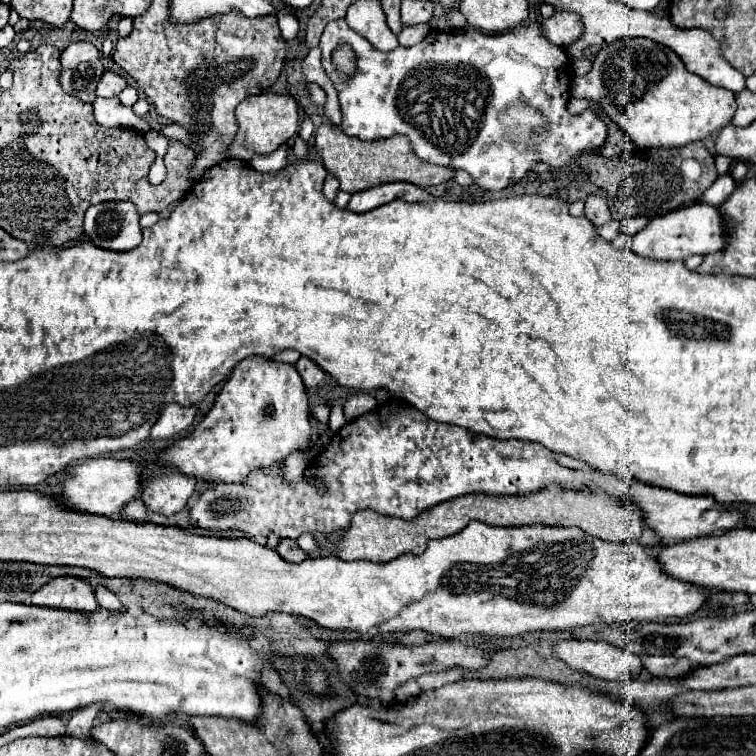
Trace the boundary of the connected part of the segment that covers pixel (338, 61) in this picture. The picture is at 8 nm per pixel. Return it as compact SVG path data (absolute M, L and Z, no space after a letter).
M343 45L343 47L339 47L339 49L335 51L333 61L335 61L335 65L339 67L341 73L347 71L347 75L351 75L351 73L355 71L355 55L353 55L351 47L347 47L347 45Z

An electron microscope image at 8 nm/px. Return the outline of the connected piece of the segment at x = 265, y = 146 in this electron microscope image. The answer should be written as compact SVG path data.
M261 93L245 99L237 107L239 119L239 133L235 135L233 143L227 149L227 157L237 157L241 161L249 161L255 153L269 155L283 143L287 143L293 135L297 135L301 125L299 103L291 95L277 95L277 93Z

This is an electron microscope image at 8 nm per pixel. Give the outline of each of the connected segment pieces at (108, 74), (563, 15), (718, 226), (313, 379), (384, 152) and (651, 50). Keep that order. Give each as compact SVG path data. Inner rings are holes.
M105 71L99 85L97 85L97 95L99 97L117 97L125 87L127 87L127 81L123 75L117 75L113 71Z
M555 11L553 17L543 21L543 29L545 37L553 45L565 47L571 45L571 41L575 41L577 37L581 37L581 17L569 11Z
M695 203L687 207L679 207L667 215L651 219L639 233L633 235L633 243L629 247L631 253L637 253L641 257L649 259L687 259L691 255L709 255L717 253L725 247L725 221L723 215L719 213L717 207L707 205L707 203Z
M301 357L301 359L295 363L295 369L299 371L299 375L301 375L301 379L303 379L303 383L305 383L307 389L321 385L321 381L325 379L325 371L323 371L321 367L317 367L317 365L315 365L311 359L307 359L307 357Z
M321 125L315 129L315 149L321 155L325 169L339 179L341 191L347 191L347 193L357 193L357 191L363 191L363 189L369 189L369 187L381 185L381 183L393 183L393 181L407 181L407 183L415 183L419 187L429 187L429 185L447 183L455 175L455 171L451 167L441 167L441 165L421 161L413 153L409 139L401 137L401 135L365 143L361 139L347 137L335 125Z
M619 39L597 53L593 69L585 77L575 79L577 97L593 99L601 109L615 121L639 147L681 147L693 141L701 141L725 127L737 109L735 93L723 87L709 85L705 79L689 73L681 59L669 51L665 45L659 45L651 39Z

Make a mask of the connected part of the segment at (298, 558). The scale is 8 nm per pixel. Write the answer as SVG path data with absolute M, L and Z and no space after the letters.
M281 539L279 547L277 547L277 553L285 561L291 561L291 563L301 563L301 561L307 559L307 553L303 549L299 549L297 541L293 541L293 539Z

